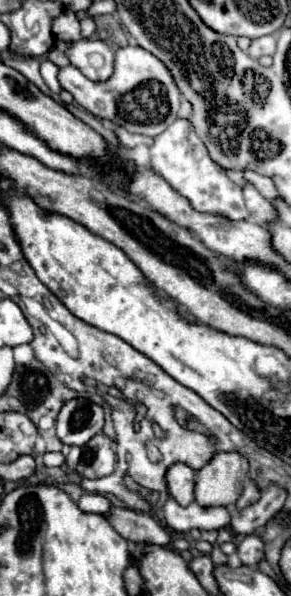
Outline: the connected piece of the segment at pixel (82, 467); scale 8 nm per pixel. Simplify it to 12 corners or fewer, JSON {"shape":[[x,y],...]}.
{"shape":[[106,434],[82,446],[78,472],[102,478],[116,468],[116,452]]}

